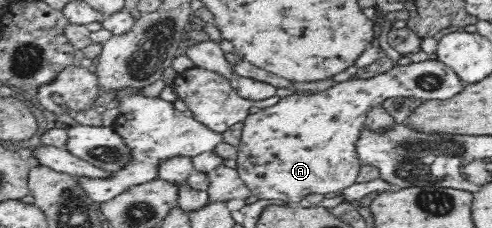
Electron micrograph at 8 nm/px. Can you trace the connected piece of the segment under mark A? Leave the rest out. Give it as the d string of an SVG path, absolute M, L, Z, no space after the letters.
M424 60L401 66L396 63L391 70L368 80L357 78L335 83L326 90L311 95L282 97L277 103L261 106L261 110L249 114L242 122L242 132L236 150L236 170L246 187L258 199L279 204L297 205L308 195L324 196L340 194L356 183L363 164L356 152L356 145L369 110L381 105L387 98L418 98L423 101L443 101L456 96L466 84L441 61Z

